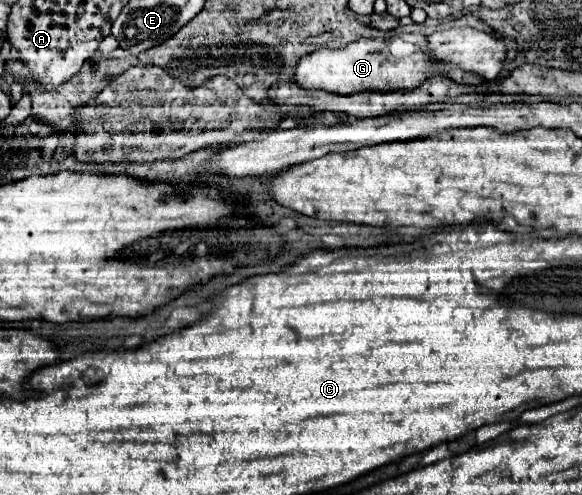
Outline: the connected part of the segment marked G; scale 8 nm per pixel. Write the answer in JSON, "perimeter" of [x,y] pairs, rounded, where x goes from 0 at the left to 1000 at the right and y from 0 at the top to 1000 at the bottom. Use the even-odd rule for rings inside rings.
{"perimeter":[[[687,67],[663,79],[615,79],[584,99],[546,99],[512,119],[505,135],[505,164],[519,180],[553,180],[567,188],[615,188],[615,184],[677,184],[677,180],[708,180],[718,176],[742,152],[759,152],[777,164],[825,172],[832,168],[828,156],[797,152],[784,135],[749,135],[735,119],[732,103],[732,75],[711,67]]]}

